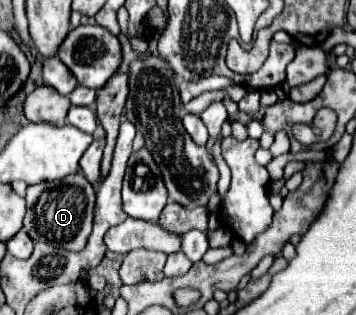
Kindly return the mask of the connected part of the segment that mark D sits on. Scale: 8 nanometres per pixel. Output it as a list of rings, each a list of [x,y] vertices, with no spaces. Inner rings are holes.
[[[72,174],[66,180],[56,182],[44,182],[28,186],[26,190],[26,218],[24,218],[24,230],[30,234],[34,242],[46,242],[50,246],[62,246],[66,250],[82,250],[86,246],[86,240],[92,232],[92,210],[94,210],[94,188],[82,174]]]

